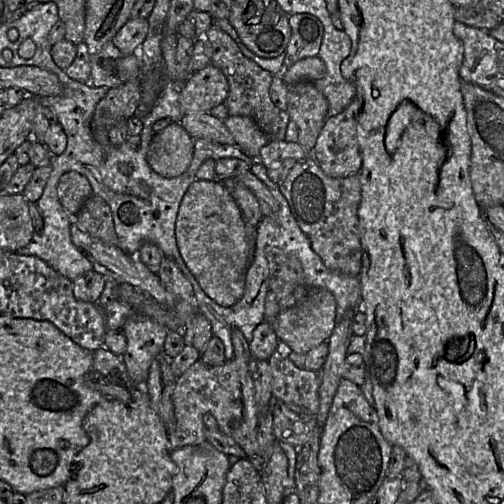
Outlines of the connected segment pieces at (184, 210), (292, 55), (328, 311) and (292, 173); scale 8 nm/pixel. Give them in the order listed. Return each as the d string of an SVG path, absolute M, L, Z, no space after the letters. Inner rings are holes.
M218 179L195 180L181 202L176 219L175 236L179 253L201 289L222 307L231 307L244 295L251 247L246 236L246 221L228 188Z
M298 13L288 16L291 37L285 51L283 70L297 61L317 56L322 44L324 29L321 21L314 15Z
M308 288L305 296L293 307L283 310L272 322L280 343L289 350L307 354L331 337L336 325L336 300L333 294L323 288Z
M308 157L297 161L278 186L298 226L324 265L335 272L358 277L362 258L357 215L361 200L358 173L332 178L322 171L312 157Z

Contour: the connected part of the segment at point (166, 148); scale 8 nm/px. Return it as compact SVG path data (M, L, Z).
M177 122L154 133L146 160L151 169L163 178L183 174L194 156L194 139Z

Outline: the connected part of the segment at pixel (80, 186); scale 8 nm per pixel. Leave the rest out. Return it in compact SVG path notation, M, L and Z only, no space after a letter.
M76 172L64 173L58 182L58 199L66 212L75 217L84 203L93 195L88 179Z

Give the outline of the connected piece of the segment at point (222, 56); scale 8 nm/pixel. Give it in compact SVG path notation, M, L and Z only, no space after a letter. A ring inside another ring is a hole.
M212 23L204 37L212 48L211 64L221 70L229 84L228 95L223 102L228 115L251 118L271 141L285 139L290 118L286 110L280 110L270 98L269 89L273 75L244 56L236 42L215 23Z

